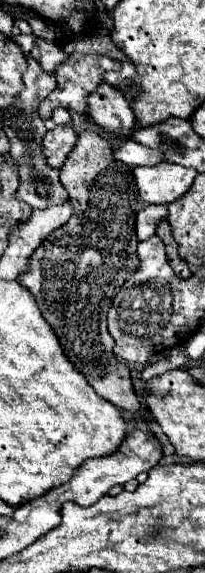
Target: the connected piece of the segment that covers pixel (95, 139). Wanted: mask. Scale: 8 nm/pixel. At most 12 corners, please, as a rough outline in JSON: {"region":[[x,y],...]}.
{"region":[[87,128],[73,216],[17,282],[95,392],[143,410],[107,310],[137,268],[137,188]]}

